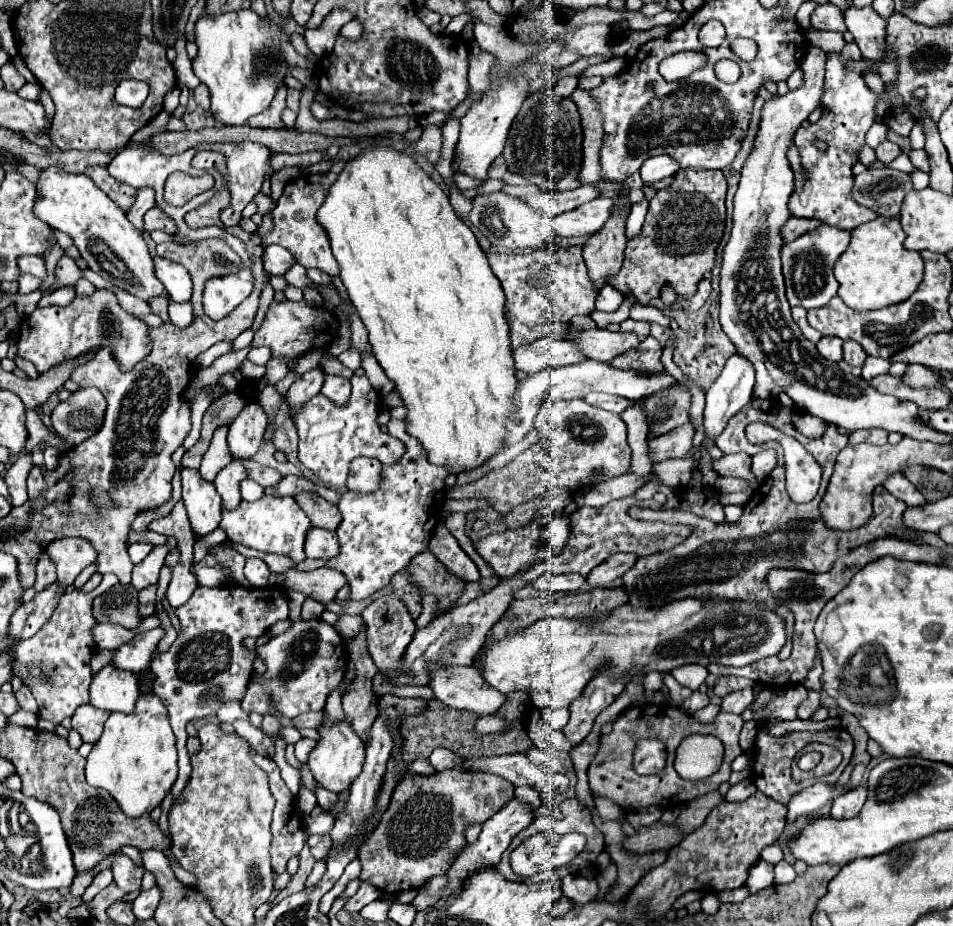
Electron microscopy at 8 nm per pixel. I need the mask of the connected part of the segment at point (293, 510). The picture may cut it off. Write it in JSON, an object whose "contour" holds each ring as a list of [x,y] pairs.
{"contour":[[[263,495],[253,503],[241,501],[241,505],[235,511],[223,511],[223,521],[221,521],[221,529],[227,531],[229,539],[253,547],[257,551],[289,555],[293,561],[305,561],[303,545],[307,531],[311,527],[313,525],[309,517],[301,511],[301,507],[295,503],[293,497],[273,497],[273,495]]]}

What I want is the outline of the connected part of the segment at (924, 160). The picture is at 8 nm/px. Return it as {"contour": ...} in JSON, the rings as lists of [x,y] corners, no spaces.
{"contour":[[[923,149],[912,150],[908,155],[914,166],[923,172],[929,173],[930,166],[927,154]]]}

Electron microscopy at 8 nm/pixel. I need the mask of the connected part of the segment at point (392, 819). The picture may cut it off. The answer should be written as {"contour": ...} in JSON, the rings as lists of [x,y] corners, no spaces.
{"contour":[[[441,771],[431,777],[421,775],[409,775],[403,779],[391,797],[391,803],[387,811],[383,813],[379,825],[369,835],[369,839],[359,847],[359,859],[361,859],[361,881],[367,881],[375,885],[385,895],[399,895],[409,889],[419,889],[427,883],[427,879],[445,875],[451,861],[455,861],[457,853],[467,845],[465,841],[465,829],[471,823],[485,823],[491,815],[501,811],[515,795],[515,787],[497,775],[491,773],[471,773],[471,771]]]}

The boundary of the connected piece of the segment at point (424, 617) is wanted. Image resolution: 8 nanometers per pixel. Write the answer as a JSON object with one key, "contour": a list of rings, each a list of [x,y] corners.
{"contour":[[[425,595],[422,602],[423,610],[421,615],[415,620],[417,629],[424,628],[434,618],[437,610],[437,600],[434,595]]]}

